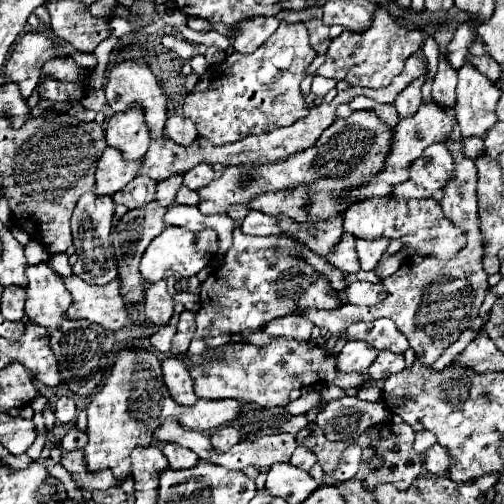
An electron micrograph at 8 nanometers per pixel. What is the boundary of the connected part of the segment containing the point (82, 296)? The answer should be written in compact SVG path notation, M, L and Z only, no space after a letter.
M71 274L65 278L65 286L73 296L71 306L67 308L69 320L89 320L107 330L119 330L129 320L127 304L119 292L119 280L109 284L87 284L79 276Z

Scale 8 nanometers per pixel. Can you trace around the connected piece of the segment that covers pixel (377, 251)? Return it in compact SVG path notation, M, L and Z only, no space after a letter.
M359 238L357 240L357 254L359 254L361 270L373 270L373 266L381 258L381 254L387 250L389 242L391 242L389 238L377 238L377 240Z

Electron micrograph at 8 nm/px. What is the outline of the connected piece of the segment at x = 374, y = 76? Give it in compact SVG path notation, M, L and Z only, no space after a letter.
M377 4L375 18L369 30L365 32L343 30L341 36L331 40L329 50L327 50L327 60L325 64L319 66L317 74L335 78L335 80L347 80L351 86L385 88L403 70L405 60L421 48L423 40L425 36L421 28L407 28L399 24L387 6Z

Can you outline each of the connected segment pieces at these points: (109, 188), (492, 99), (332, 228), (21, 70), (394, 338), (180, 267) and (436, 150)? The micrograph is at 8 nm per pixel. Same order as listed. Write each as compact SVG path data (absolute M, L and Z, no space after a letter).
M107 146L97 162L95 194L103 196L103 194L115 194L115 192L123 190L137 176L137 168L139 168L141 160L143 158L139 158L135 162L127 162L123 158L123 154L119 154L119 150Z
M465 62L459 68L457 84L457 122L463 136L485 136L489 128L497 122L495 104L501 96L501 90L479 74L471 62Z
M355 110L351 112L349 118L337 118L315 142L315 146L309 146L307 150L293 154L287 160L275 160L265 166L225 166L223 176L213 180L209 188L199 190L199 204L197 208L201 214L227 214L231 206L243 204L249 206L251 198L263 194L263 192L279 192L279 190L293 190L297 186L307 186L309 190L309 204L307 204L307 214L311 214L311 222L293 222L293 218L287 216L277 216L279 224L283 230L291 230L291 226L319 226L319 234L315 238L307 238L303 234L303 246L311 246L315 254L319 254L327 262L327 254L335 250L339 244L339 238L343 236L343 226L341 226L341 214L339 214L339 204L349 200L349 192L353 186L369 182L375 178L383 168L389 158L393 142L393 128L387 126L375 110Z
M27 32L15 44L9 60L5 62L5 80L17 82L23 98L29 98L35 90L37 70L45 60L59 54L59 42L45 36L45 32Z
M389 318L353 324L345 330L345 334L347 334L347 340L363 340L377 350L393 348L393 352L405 352L409 348L407 338L399 334L399 328Z
M167 226L157 238L153 238L151 246L147 246L147 250L143 252L139 272L141 272L141 278L145 278L147 282L163 280L167 270L179 272L181 276L189 278L189 276L195 276L201 268L205 268L215 254L217 254L217 234L213 230L191 234L181 226Z
M444 142L435 143L424 150L421 158L417 158L409 166L409 178L393 188L389 198L395 200L411 200L411 198L431 198L435 190L441 190L451 178L451 170L455 168L455 158L451 158L451 150Z

